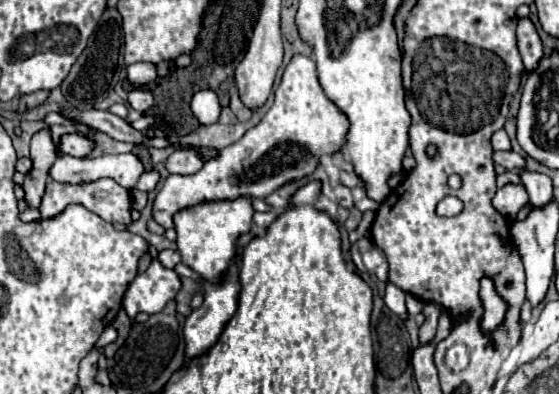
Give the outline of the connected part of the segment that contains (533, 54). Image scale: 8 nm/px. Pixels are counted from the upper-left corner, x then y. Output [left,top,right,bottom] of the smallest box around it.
[517,19,543,73]

